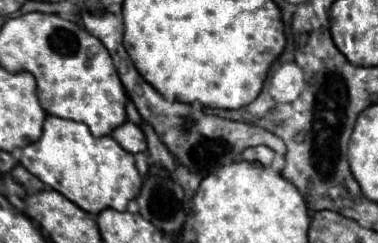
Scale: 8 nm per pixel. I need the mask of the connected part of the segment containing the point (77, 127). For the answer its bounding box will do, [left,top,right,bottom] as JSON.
[18,116,142,214]

